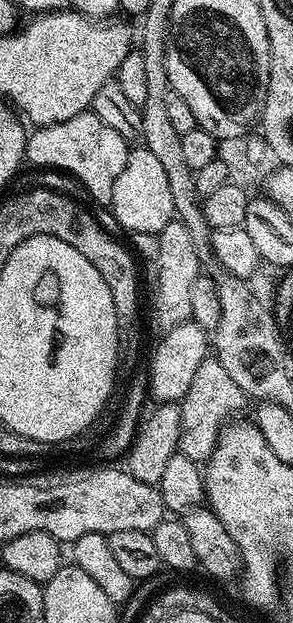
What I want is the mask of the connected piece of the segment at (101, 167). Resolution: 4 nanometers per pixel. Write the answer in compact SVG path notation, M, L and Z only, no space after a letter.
M85 112L70 116L70 120L33 129L28 134L24 156L36 166L53 166L56 170L73 174L88 189L88 194L94 201L108 204L112 200L114 180L118 180L122 168L126 168L129 149L129 139L118 136L118 132L102 124L98 116Z

